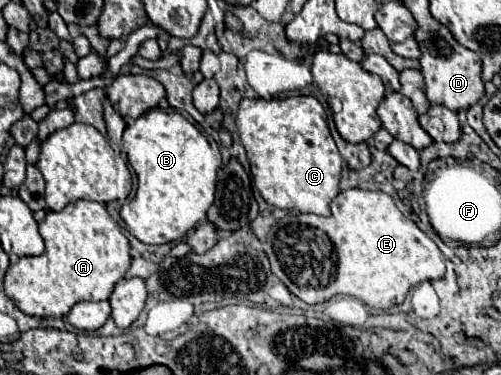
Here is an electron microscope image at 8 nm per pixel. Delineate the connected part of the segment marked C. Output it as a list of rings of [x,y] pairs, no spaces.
[[[287,97],[287,99],[243,99],[237,111],[237,131],[251,165],[253,183],[261,197],[279,209],[297,209],[299,213],[315,213],[329,217],[329,203],[339,193],[339,179],[343,157],[327,127],[327,113],[315,97]]]

